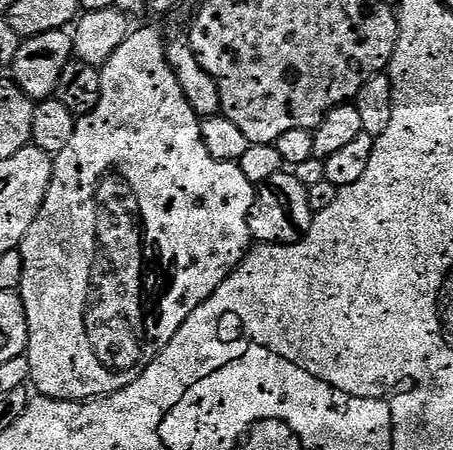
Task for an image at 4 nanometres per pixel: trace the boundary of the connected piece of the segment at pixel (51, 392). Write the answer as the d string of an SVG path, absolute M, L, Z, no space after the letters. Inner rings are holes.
M140 29L137 33L136 30L129 32L126 43L122 43L122 47L118 47L118 51L114 51L114 55L100 69L100 78L102 79L102 99L98 99L98 107L94 107L94 111L90 111L86 116L77 120L74 135L70 138L70 144L61 153L55 154L52 162L52 182L46 193L46 199L38 211L38 219L34 219L34 223L30 223L30 231L26 231L19 248L24 270L18 292L26 307L26 319L28 320L28 352L26 356L32 368L30 381L33 386L36 384L35 392L39 396L58 399L59 401L91 401L94 397L109 397L112 393L130 387L130 383L134 383L134 379L138 379L138 375L142 375L145 367L168 346L170 339L174 339L174 335L178 335L178 327L182 327L182 323L186 323L186 319L190 319L190 315L194 315L194 311L198 307L202 307L202 303L206 303L206 299L210 299L210 295L214 295L214 291L218 291L218 287L224 280L240 266L240 262L243 261L244 256L253 244L248 217L252 214L252 204L256 202L257 186L252 185L250 179L246 179L246 175L242 175L237 162L219 161L210 155L210 151L206 151L206 143L202 143L202 131L200 130L202 119L196 114L194 107L190 107L190 103L176 78L176 72L172 70L172 65L168 62L166 40L164 41L163 35L156 29Z

